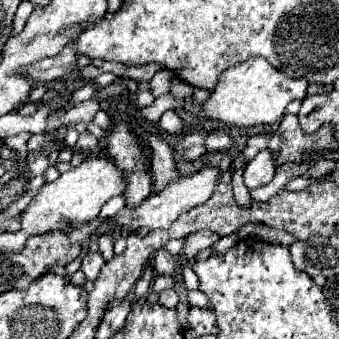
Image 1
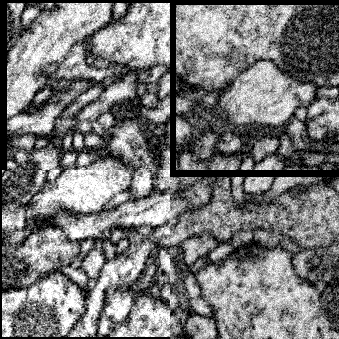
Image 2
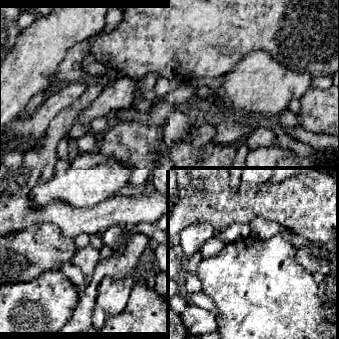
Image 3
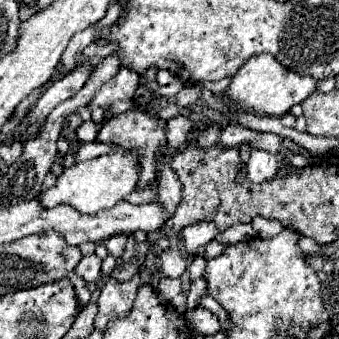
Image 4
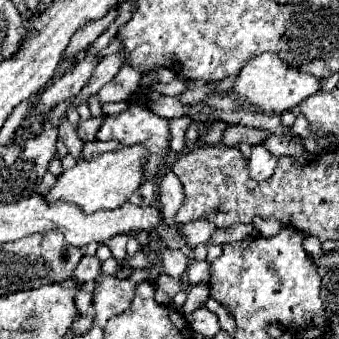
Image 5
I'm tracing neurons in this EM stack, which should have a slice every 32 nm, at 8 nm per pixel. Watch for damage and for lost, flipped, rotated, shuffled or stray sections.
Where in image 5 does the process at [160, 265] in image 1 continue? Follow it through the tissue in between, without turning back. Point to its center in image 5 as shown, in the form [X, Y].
[175, 263]

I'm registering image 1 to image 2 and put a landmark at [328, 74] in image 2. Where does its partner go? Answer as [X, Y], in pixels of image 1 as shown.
[322, 69]

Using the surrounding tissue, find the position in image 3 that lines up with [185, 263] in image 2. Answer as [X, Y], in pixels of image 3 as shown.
[183, 255]

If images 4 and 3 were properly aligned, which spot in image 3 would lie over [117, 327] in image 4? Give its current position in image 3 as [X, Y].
[113, 320]

